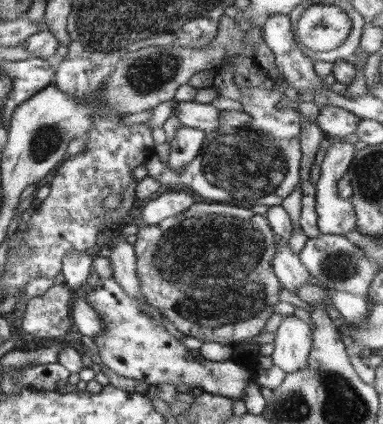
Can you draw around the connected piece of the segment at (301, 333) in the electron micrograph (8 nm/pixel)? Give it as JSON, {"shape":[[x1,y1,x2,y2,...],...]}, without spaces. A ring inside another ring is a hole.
{"shape":[[293,314,282,316,274,331,274,351,271,353,273,366,285,374,295,373,307,365,311,351,312,332,310,326]]}

